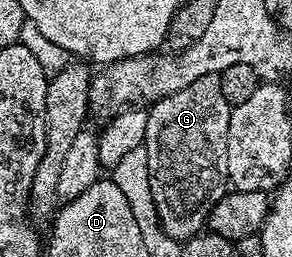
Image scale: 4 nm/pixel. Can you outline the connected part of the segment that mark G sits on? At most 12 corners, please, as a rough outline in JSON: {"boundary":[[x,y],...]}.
{"boundary":[[216,74],[148,107],[143,149],[167,236],[227,192]]}

